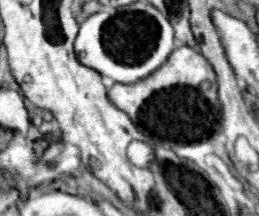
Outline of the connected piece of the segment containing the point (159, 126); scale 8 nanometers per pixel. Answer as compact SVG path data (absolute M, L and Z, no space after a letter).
M181 46L173 50L169 60L135 84L115 84L109 90L111 102L129 114L133 124L151 140L197 142L213 134L219 120L217 76L213 66L197 52L197 48Z

